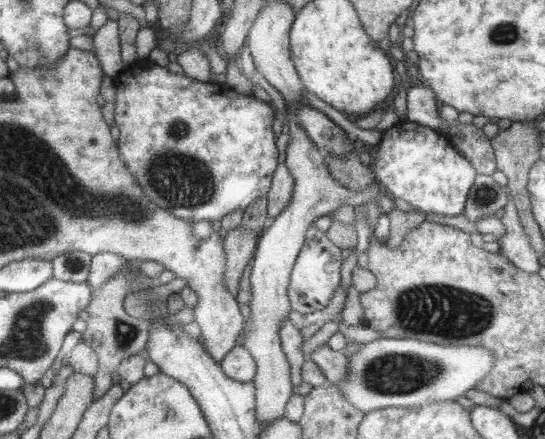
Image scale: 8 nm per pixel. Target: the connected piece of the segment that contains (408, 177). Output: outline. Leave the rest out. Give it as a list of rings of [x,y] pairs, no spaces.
[[[399,120],[382,132],[382,139],[378,145],[380,146],[379,153],[377,152],[372,158],[370,166],[374,170],[377,183],[387,194],[394,199],[400,198],[413,205],[415,209],[419,209],[421,213],[427,213],[430,216],[433,213],[446,218],[462,215],[467,195],[478,172],[443,134],[409,120]]]

